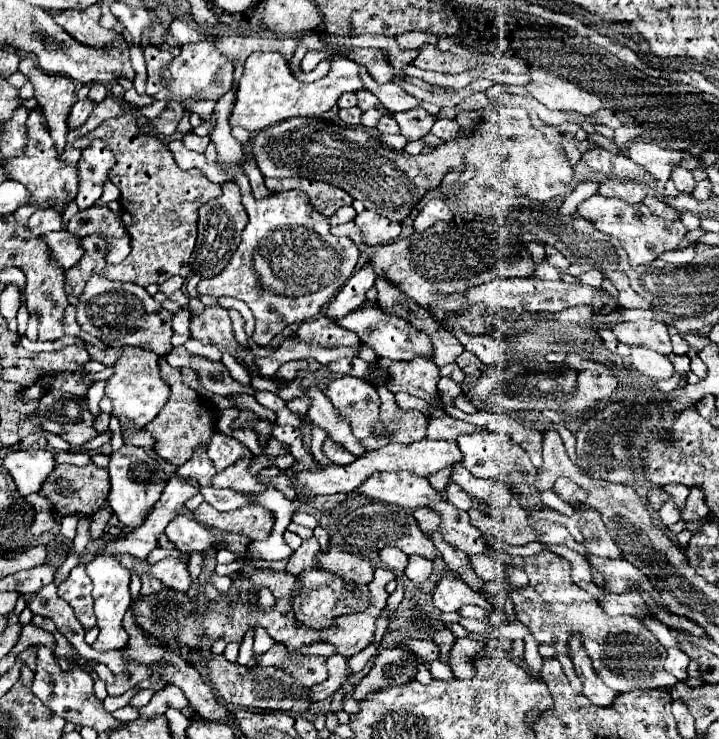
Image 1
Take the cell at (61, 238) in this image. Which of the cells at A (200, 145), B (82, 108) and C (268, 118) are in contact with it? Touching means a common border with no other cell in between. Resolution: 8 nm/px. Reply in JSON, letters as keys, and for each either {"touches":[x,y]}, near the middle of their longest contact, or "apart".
{"A":"apart","B":"apart","C":"apart"}

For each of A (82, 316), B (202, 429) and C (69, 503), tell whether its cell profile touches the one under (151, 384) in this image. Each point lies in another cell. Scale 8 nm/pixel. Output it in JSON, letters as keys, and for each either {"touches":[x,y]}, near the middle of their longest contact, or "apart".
{"A":{"touches":[141,348]},"B":{"touches":[167,386]},"C":"apart"}

